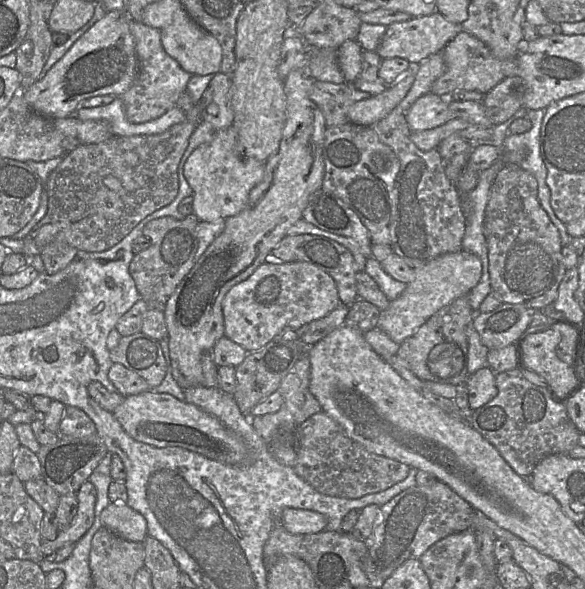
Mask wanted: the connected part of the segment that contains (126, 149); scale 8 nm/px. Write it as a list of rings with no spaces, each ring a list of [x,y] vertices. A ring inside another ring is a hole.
[[[199,103],[186,114],[186,119],[178,124],[173,125],[168,130],[161,134],[156,135],[136,135],[136,136],[112,136],[111,138],[97,143],[89,145],[79,145],[72,151],[66,153],[63,156],[63,160],[60,164],[49,174],[47,179],[47,212],[45,216],[31,229],[27,236],[23,239],[24,250],[23,254],[25,256],[40,255],[43,249],[54,242],[64,243],[71,247],[76,248],[78,251],[84,252],[103,252],[112,248],[114,245],[119,243],[123,238],[125,238],[144,218],[152,214],[156,210],[159,210],[168,204],[170,204],[176,197],[179,182],[178,182],[178,165],[183,156],[189,139],[194,132],[198,122],[201,120],[200,116],[200,106]],[[108,176],[116,178],[120,182],[119,190],[111,190],[104,184],[104,179]]]

